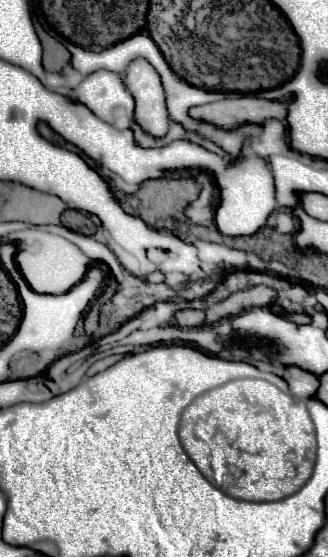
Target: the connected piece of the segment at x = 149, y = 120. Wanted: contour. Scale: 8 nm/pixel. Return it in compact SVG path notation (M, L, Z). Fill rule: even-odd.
M143 57L129 63L125 73L125 85L135 97L135 119L151 135L163 137L169 127L169 113L165 105L165 93L159 73Z

